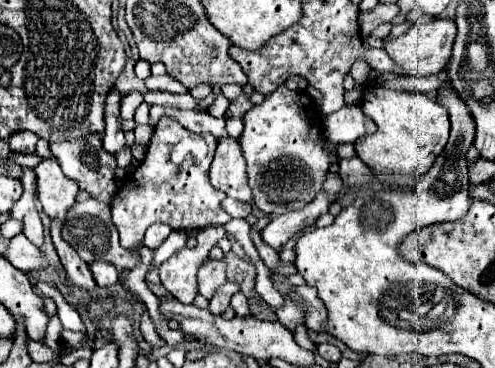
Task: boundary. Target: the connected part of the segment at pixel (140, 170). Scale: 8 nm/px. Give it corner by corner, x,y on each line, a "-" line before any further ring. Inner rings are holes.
166,116
158,120
142,164
138,164
126,176
122,188
112,198
112,204
110,204
112,206
112,222
116,224
116,228
120,232
122,248
126,248
126,250
138,248
144,238
146,228
156,222
168,224
174,230
204,230
208,226
220,226
220,224
226,224
232,220
220,206
220,202
226,198
226,194
218,192
208,182
208,168
212,164
216,146
218,146
218,140
214,140
214,136
210,136
210,134
194,134
194,132
186,130
182,124
178,124
176,120
166,118

